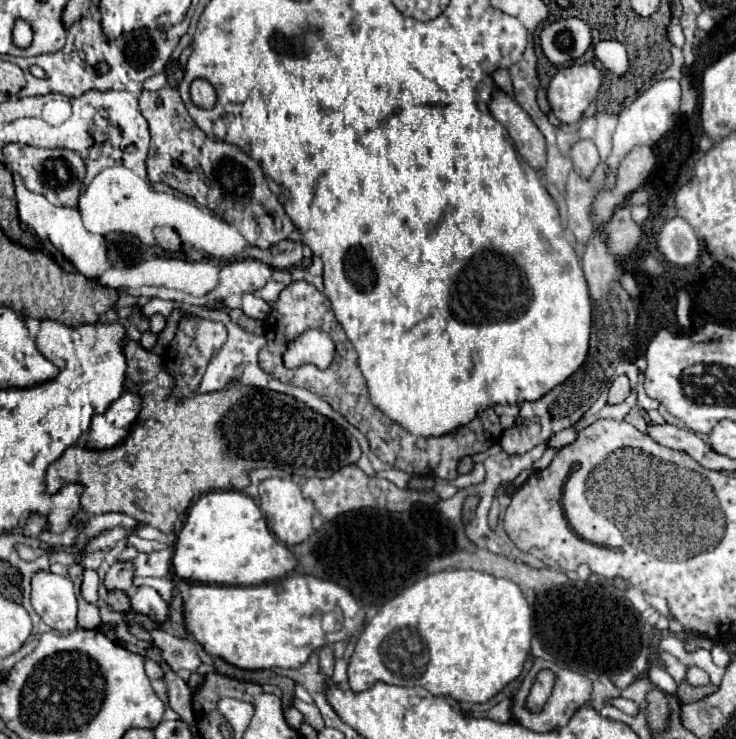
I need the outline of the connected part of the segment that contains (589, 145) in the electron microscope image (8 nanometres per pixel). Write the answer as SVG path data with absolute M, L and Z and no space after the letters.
M580 139L572 145L568 157L572 159L574 163L574 169L578 175L582 177L590 177L596 169L596 165L600 163L600 157L598 157L598 149L596 145L590 141L590 139Z

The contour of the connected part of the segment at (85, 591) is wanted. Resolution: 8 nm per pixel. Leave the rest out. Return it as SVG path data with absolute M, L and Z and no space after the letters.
M92 569L84 571L84 581L82 581L82 597L88 603L96 603L98 601L98 575Z

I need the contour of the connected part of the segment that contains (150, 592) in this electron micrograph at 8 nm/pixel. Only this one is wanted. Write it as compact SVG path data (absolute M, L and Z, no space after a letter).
M136 587L130 593L130 603L132 609L136 613L144 613L148 617L152 617L154 621L162 623L166 619L166 611L168 611L168 603L158 595L158 591L154 591L152 587Z

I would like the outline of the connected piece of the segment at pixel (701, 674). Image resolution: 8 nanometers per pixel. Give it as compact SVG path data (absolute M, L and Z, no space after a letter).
M688 667L688 671L686 671L686 681L688 683L710 683L710 679L708 679L708 673L704 671L704 669L700 669L700 667Z

